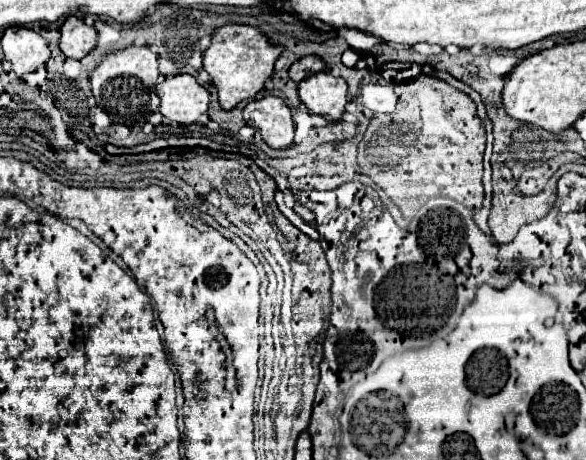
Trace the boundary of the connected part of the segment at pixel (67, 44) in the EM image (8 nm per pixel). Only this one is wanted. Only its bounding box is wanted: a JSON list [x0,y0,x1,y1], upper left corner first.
[60,17,98,59]

